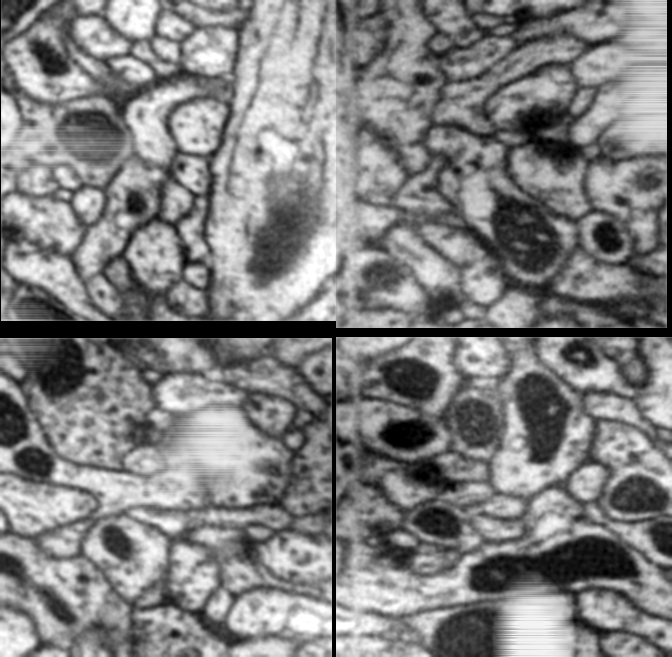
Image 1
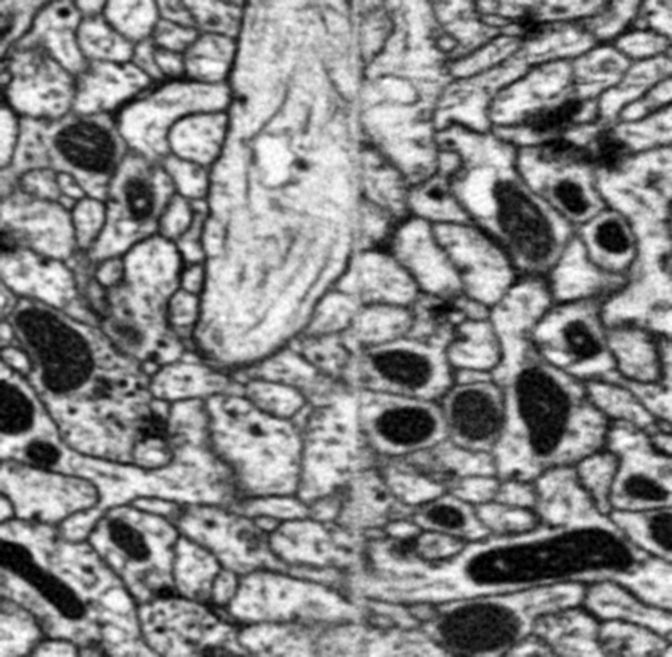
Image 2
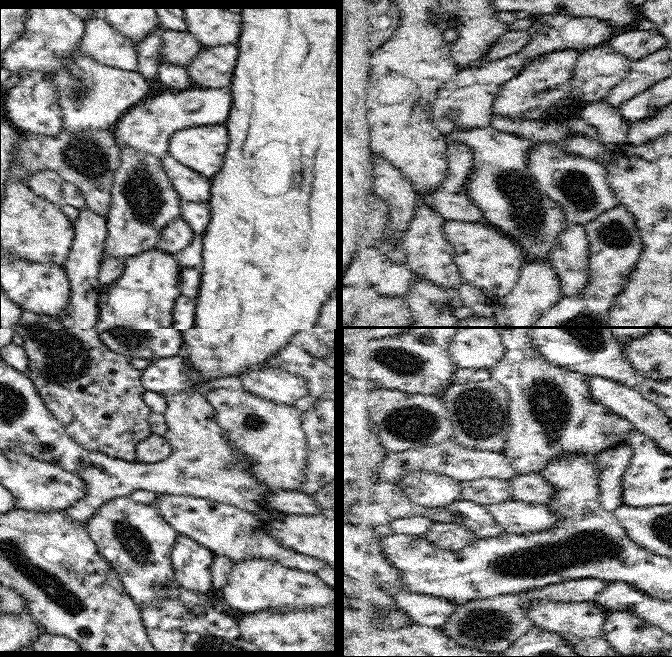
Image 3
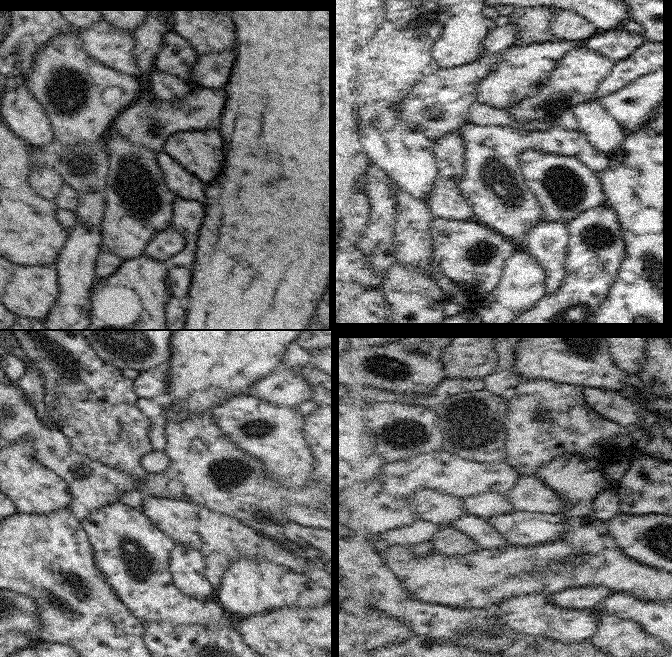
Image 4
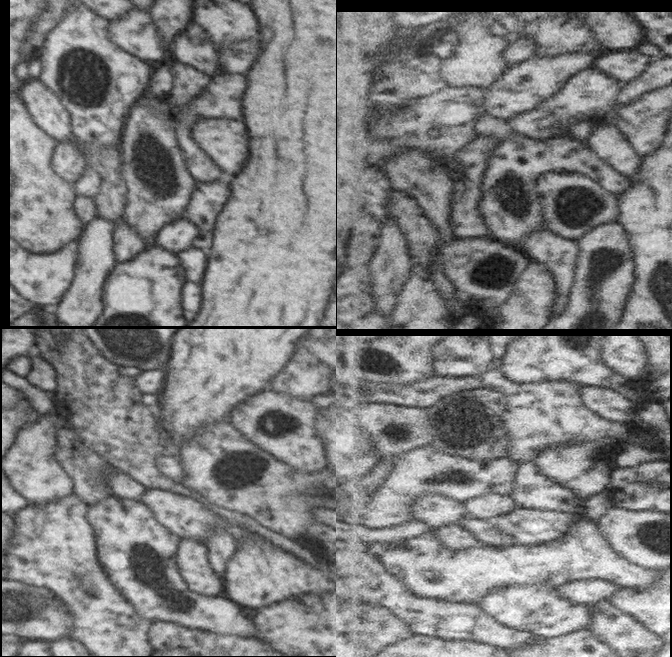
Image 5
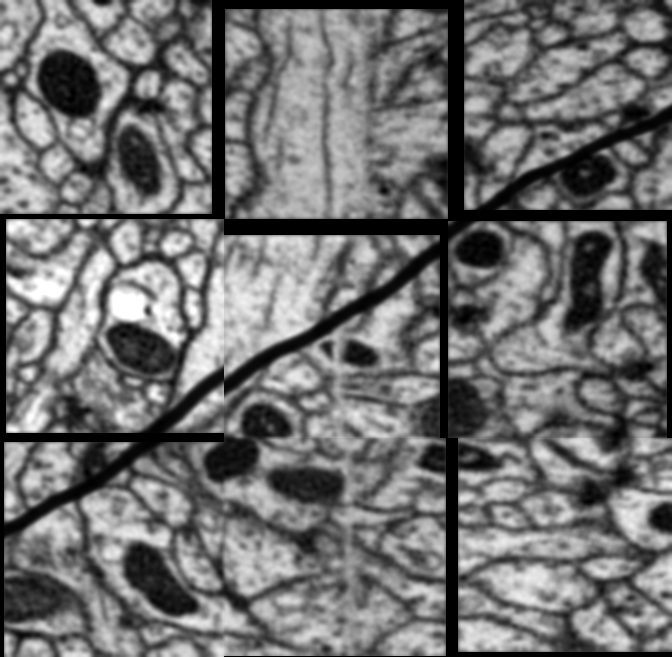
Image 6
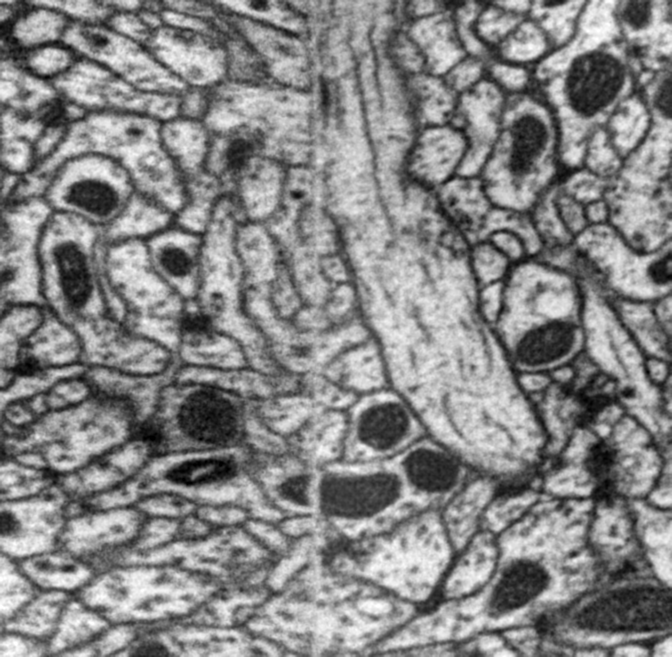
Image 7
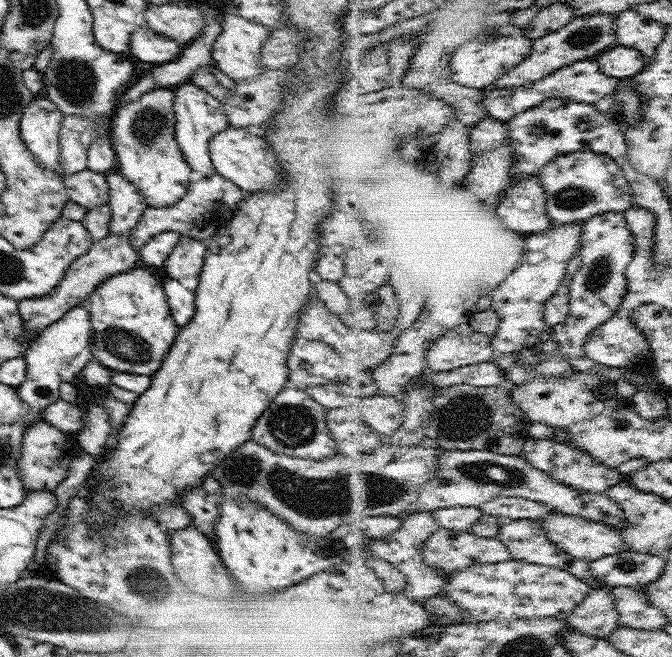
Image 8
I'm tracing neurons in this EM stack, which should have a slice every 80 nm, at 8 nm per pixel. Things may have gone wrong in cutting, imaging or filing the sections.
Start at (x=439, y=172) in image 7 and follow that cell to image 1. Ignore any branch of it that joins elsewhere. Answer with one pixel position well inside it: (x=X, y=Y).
(x=198, y=126)

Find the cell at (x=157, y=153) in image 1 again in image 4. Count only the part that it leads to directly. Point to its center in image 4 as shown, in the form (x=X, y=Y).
(x=149, y=125)

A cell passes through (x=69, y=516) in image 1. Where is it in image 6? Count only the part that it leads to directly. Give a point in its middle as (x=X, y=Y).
(x=48, y=487)

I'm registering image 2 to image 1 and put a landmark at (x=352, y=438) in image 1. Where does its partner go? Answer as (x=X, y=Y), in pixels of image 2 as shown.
(x=353, y=430)

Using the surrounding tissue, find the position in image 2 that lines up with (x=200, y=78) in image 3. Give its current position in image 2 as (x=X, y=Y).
(x=199, y=70)

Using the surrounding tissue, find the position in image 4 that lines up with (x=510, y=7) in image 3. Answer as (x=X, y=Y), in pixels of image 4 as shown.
(x=495, y=4)

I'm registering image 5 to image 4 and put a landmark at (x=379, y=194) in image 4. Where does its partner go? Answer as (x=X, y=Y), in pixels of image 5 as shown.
(x=388, y=212)

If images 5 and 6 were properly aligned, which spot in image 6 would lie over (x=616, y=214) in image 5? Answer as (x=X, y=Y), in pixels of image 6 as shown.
(x=625, y=182)

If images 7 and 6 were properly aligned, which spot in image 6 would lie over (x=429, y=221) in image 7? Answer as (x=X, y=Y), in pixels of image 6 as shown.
(x=239, y=245)

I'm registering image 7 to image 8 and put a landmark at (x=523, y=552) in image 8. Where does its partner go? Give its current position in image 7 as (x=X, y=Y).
(x=148, y=552)

